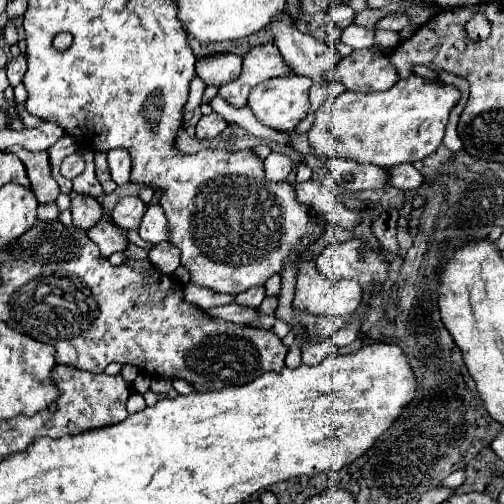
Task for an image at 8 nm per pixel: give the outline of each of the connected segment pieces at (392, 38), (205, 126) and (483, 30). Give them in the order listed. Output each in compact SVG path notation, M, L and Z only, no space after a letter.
M376 30L376 40L386 48L396 48L398 46L398 34L390 32L390 30Z
M212 112L210 116L202 116L200 122L196 124L196 138L200 138L200 140L216 138L224 128L226 128L226 120L222 116L218 116L216 112Z
M476 14L468 24L466 24L466 34L472 40L484 40L490 34L490 22L484 20L484 14Z

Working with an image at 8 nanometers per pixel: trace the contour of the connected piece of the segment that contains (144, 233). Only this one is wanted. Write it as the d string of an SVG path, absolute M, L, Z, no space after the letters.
M148 206L138 234L152 244L170 242L170 226L168 226L168 220L160 206Z

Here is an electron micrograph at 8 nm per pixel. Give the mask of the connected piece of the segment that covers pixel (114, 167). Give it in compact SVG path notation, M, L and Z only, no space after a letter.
M110 150L108 152L108 168L110 168L110 176L112 180L122 186L128 182L130 178L130 154L126 150Z

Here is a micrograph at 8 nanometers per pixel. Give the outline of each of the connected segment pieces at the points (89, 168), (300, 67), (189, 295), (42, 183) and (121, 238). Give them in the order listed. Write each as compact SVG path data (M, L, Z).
M78 150L84 160L86 160L86 170L74 178L74 192L76 194L84 194L84 196L92 196L92 198L100 198L102 196L102 186L100 182L96 180L96 174L94 174L94 162L92 162L92 152L90 150Z
M280 14L280 16L274 18L274 22L270 24L270 30L272 30L272 34L274 34L274 42L276 42L276 46L280 48L286 64L288 64L298 76L308 76L308 78L312 80L312 88L310 88L310 102L312 102L312 106L310 106L310 112L308 112L308 116L296 126L296 132L306 134L306 132L310 130L312 122L314 122L314 112L316 112L326 100L336 98L336 96L340 96L340 94L346 90L346 88L342 86L342 82L328 82L328 80L326 80L328 76L332 76L332 70L334 70L336 62L341 60L342 57L334 46L328 46L328 44L324 44L322 40L316 40L316 38L312 38L312 36L308 36L308 34L298 32L298 30L292 26L292 20L288 20L284 14Z
M186 284L184 286L184 300L192 302L194 306L204 310L204 308L212 308L212 306L230 304L230 302L234 302L234 296L232 294L218 294L218 292L210 290L210 288L204 288L204 286Z
M12 146L6 152L12 152L22 160L26 174L32 182L32 190L34 190L40 204L48 204L48 202L54 202L58 198L60 190L58 190L56 180L50 174L48 152L28 152L22 146Z
M100 220L90 232L88 232L90 240L100 248L100 254L104 258L112 256L114 252L122 252L126 250L126 246L130 244L128 238L108 220Z

